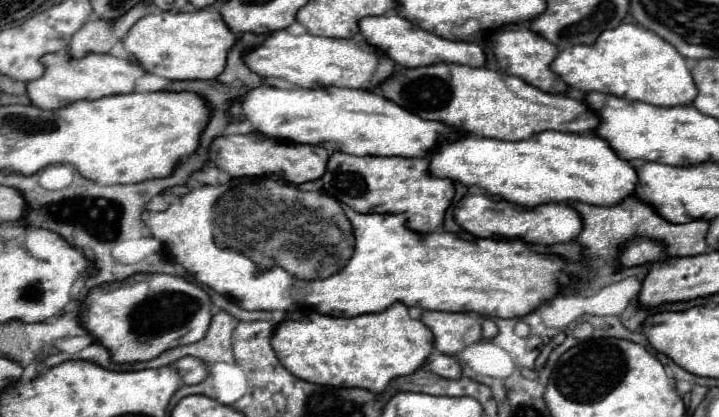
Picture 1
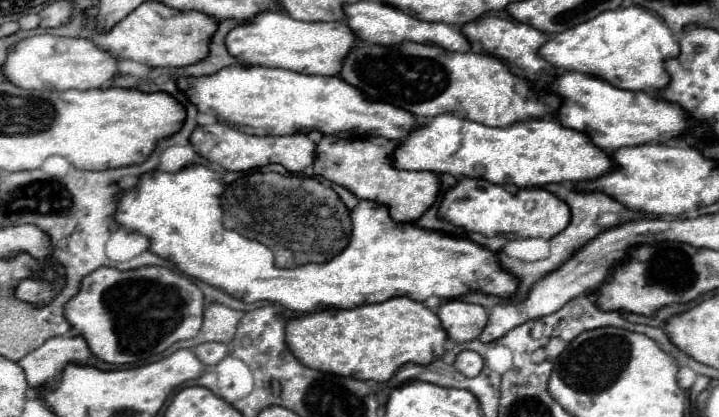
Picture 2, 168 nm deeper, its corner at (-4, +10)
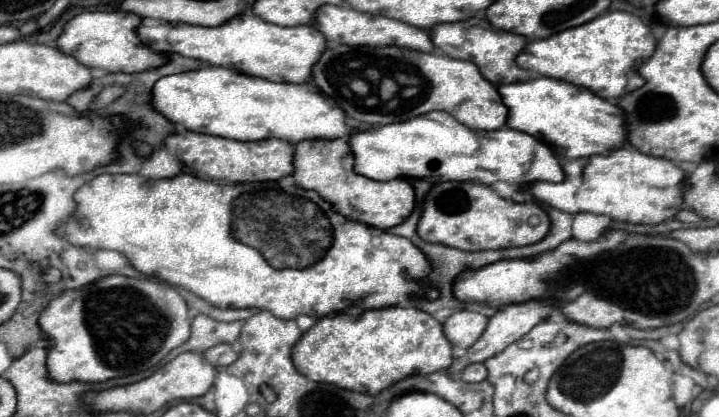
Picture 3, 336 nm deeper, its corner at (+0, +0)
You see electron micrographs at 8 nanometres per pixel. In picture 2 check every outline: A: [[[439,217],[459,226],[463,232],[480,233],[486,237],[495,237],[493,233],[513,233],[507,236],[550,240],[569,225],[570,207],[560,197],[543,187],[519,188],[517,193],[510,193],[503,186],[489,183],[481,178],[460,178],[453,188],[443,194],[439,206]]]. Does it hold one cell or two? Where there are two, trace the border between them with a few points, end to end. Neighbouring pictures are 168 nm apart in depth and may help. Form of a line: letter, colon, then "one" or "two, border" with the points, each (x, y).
A: one

